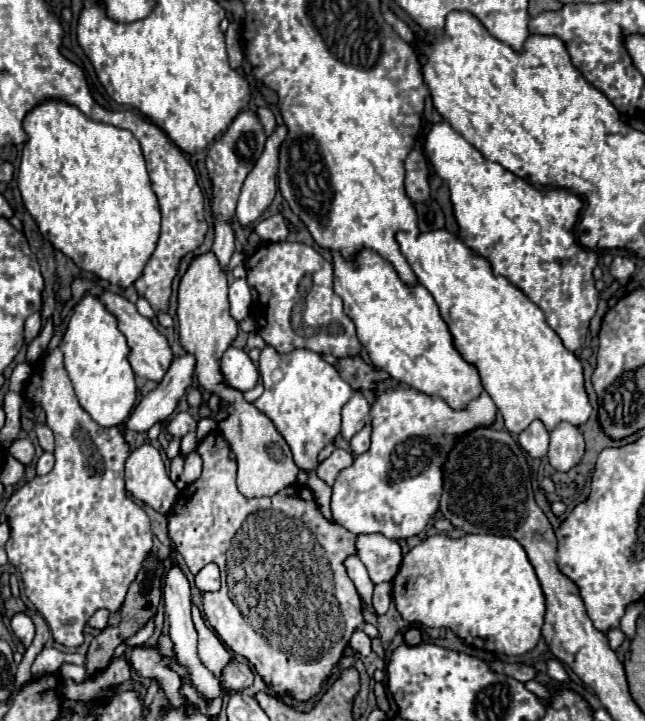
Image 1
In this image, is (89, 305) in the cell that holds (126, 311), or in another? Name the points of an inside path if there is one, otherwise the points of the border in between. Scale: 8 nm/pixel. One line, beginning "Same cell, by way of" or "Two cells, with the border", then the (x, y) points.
Two cells, with the border (99, 296), (104, 301), (105, 307), (113, 315), (116, 315), (119, 320), (120, 330), (124, 333), (128, 346), (131, 348), (129, 361), (135, 376)

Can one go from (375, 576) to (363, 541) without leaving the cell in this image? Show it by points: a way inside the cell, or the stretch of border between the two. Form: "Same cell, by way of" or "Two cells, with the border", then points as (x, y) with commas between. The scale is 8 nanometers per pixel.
Same cell, by way of (368, 559)

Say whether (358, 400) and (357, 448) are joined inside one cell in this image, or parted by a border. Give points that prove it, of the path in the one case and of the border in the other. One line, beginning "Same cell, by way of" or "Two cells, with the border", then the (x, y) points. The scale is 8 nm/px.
Two cells, with the border (349, 441), (354, 437), (354, 434), (356, 434), (356, 432), (362, 430), (362, 428), (368, 422), (370, 422)

